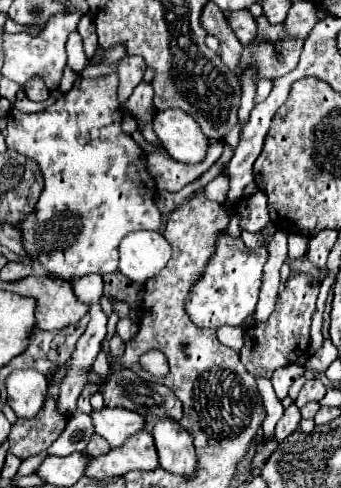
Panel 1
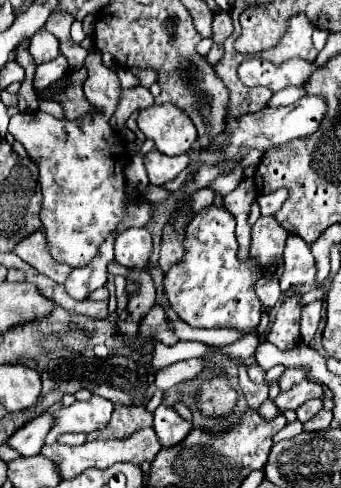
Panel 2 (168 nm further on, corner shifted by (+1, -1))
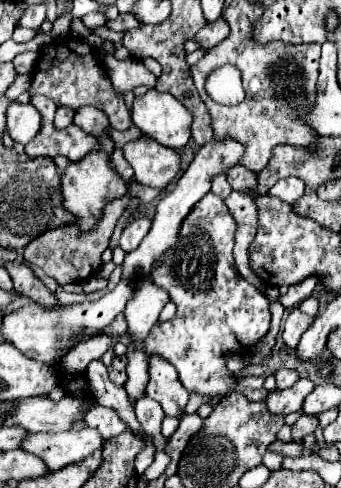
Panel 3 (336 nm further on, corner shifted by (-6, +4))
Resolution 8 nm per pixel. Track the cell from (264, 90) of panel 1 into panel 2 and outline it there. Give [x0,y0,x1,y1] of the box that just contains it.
[145,151,189,185]

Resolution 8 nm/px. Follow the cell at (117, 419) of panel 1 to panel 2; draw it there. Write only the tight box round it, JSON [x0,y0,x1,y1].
[45,395,113,445]

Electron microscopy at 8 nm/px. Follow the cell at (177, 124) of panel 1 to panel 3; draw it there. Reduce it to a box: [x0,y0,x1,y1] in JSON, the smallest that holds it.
[132,88,192,150]

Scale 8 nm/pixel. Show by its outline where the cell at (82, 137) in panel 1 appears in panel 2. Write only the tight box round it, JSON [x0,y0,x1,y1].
[9,49,151,267]

